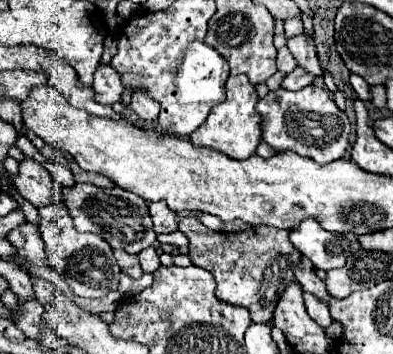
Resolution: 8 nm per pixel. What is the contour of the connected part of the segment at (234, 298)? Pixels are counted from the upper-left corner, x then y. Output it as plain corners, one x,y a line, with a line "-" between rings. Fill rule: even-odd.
182,217
178,229
188,237
188,257
194,265
206,267
216,279
216,295
224,303
242,305
250,311
254,323
270,325
274,307
282,297
282,291
294,279
294,267
302,261
302,255
290,243
290,233
272,227
250,227
242,233
220,233
202,225
198,217

